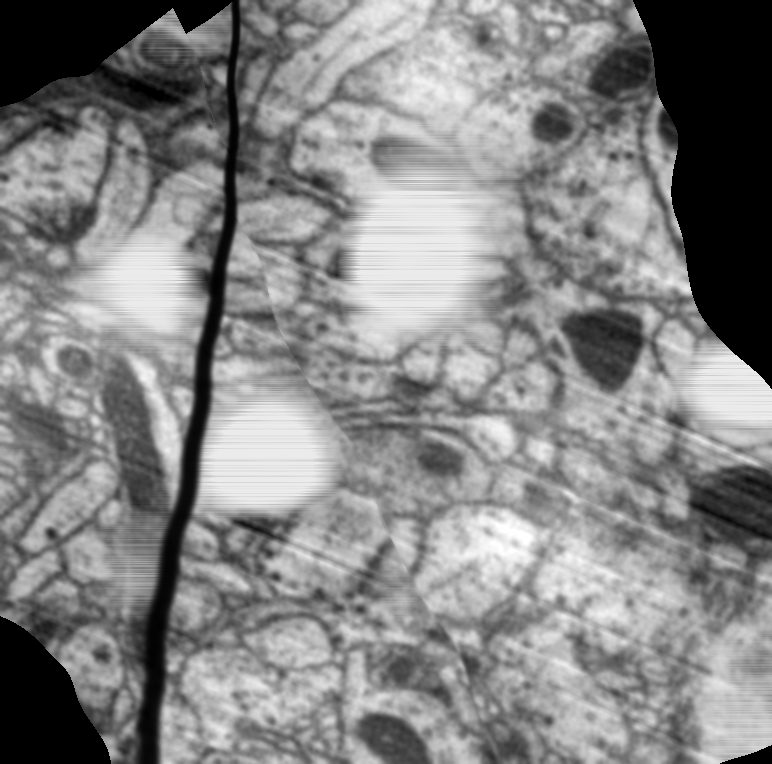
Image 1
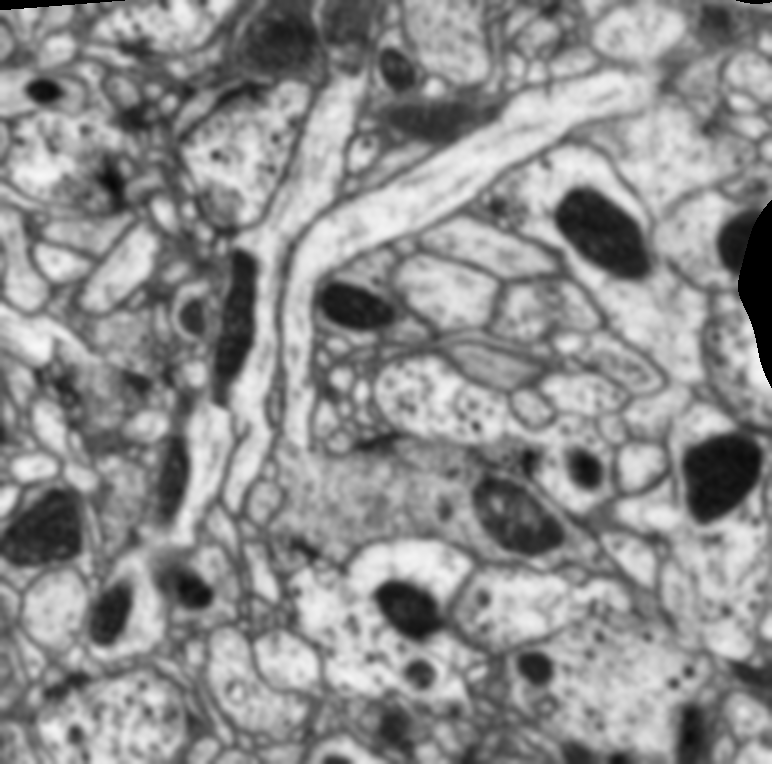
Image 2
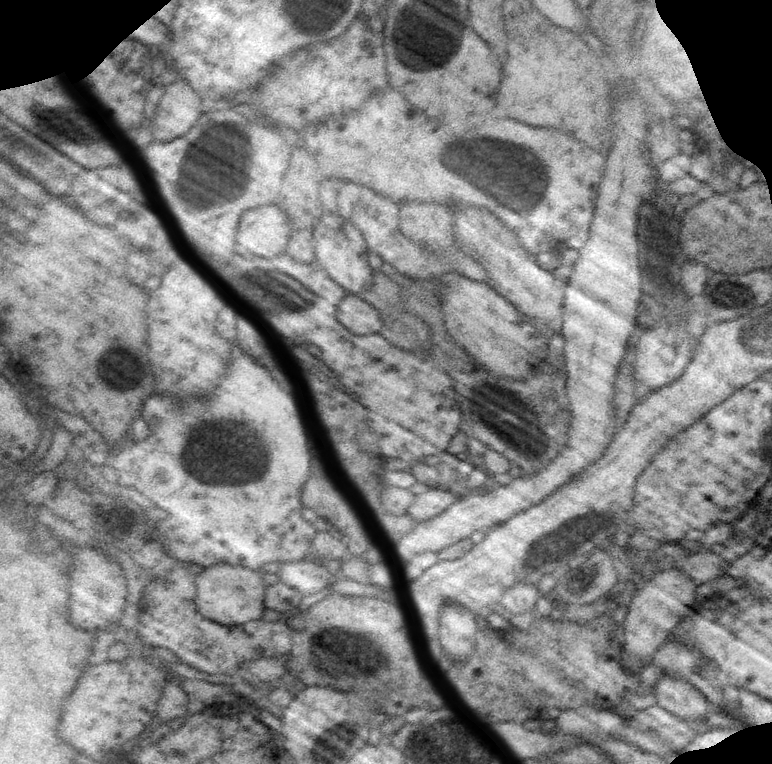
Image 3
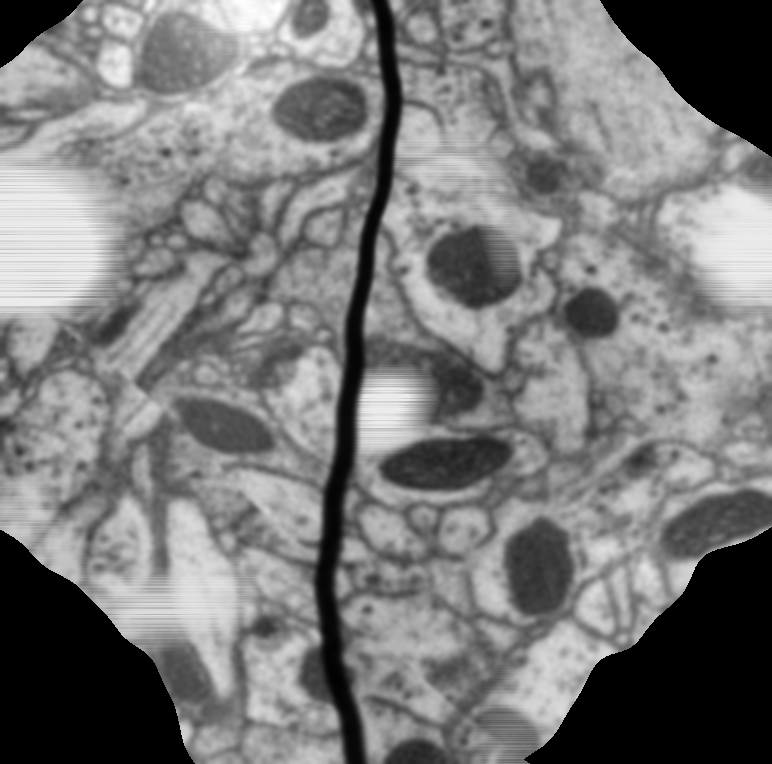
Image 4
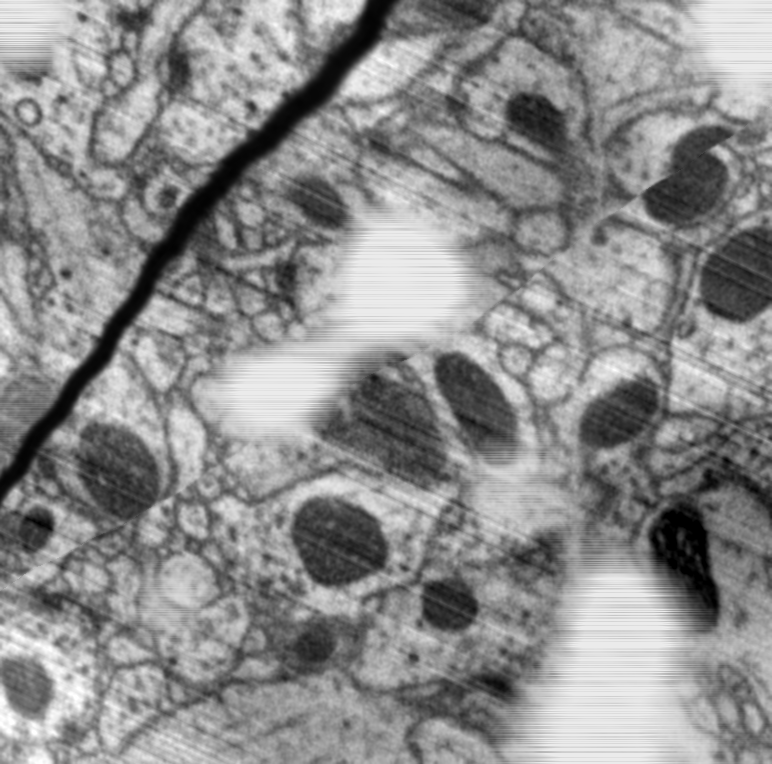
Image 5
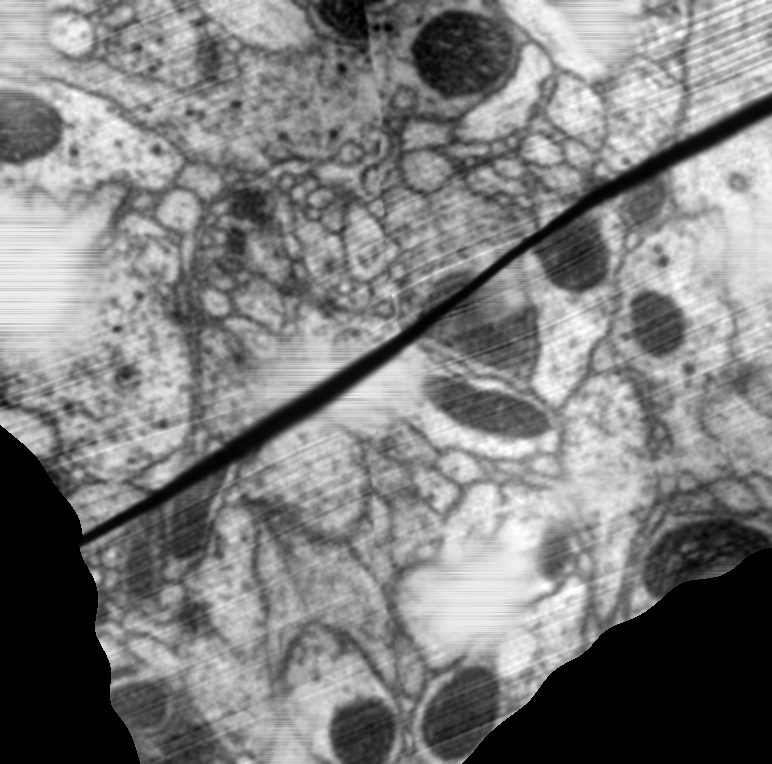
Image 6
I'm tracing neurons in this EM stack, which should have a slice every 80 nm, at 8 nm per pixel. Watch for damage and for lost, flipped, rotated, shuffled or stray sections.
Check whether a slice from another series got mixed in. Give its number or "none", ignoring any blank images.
none

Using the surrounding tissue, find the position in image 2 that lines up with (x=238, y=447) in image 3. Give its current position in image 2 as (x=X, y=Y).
(x=414, y=599)

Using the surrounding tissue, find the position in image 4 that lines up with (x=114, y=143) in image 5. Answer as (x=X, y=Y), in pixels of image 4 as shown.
(x=42, y=325)

